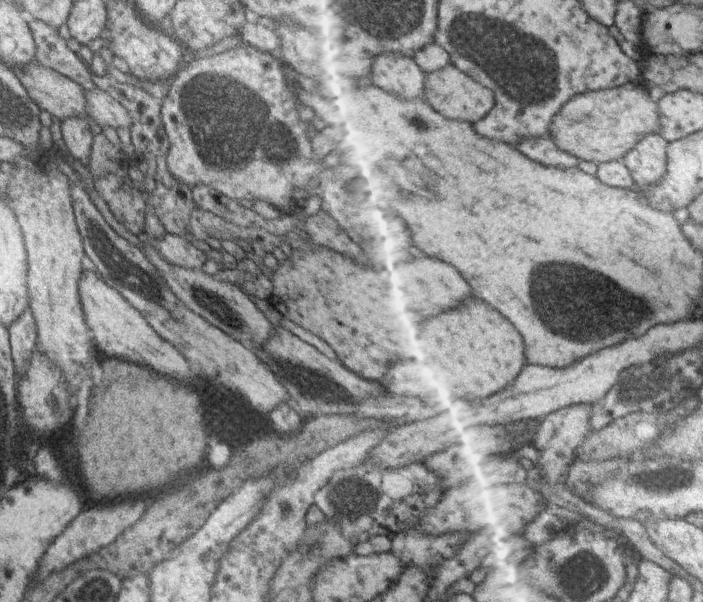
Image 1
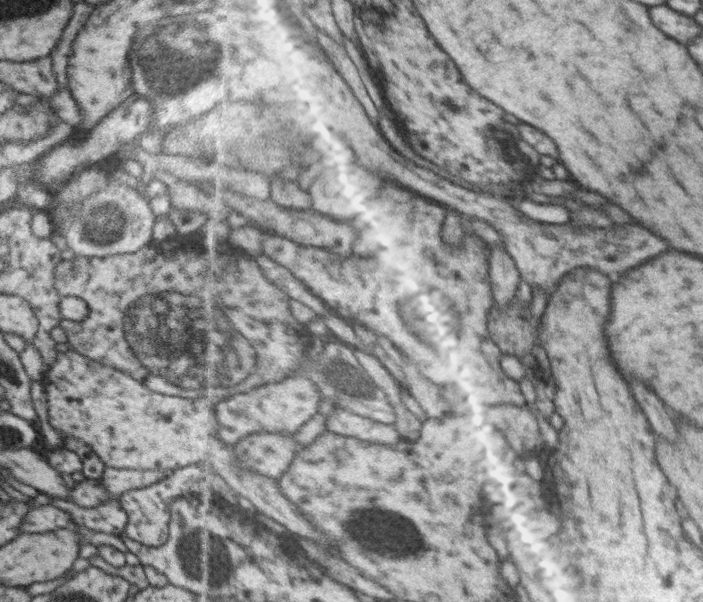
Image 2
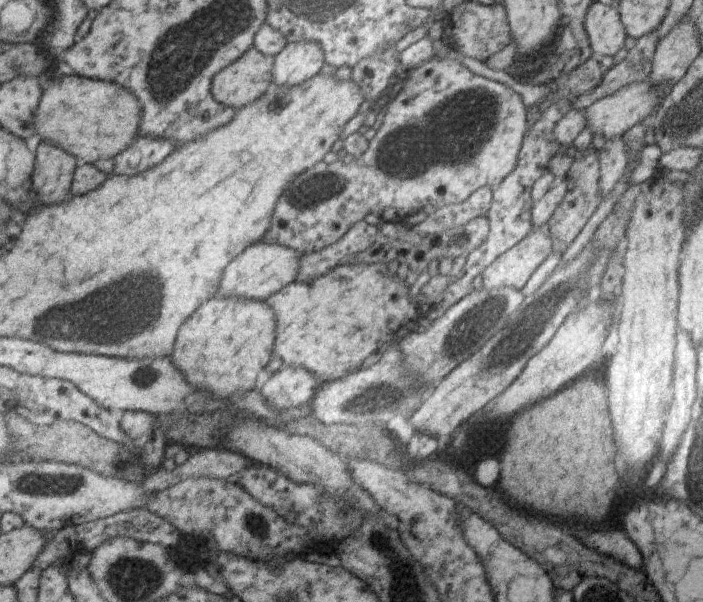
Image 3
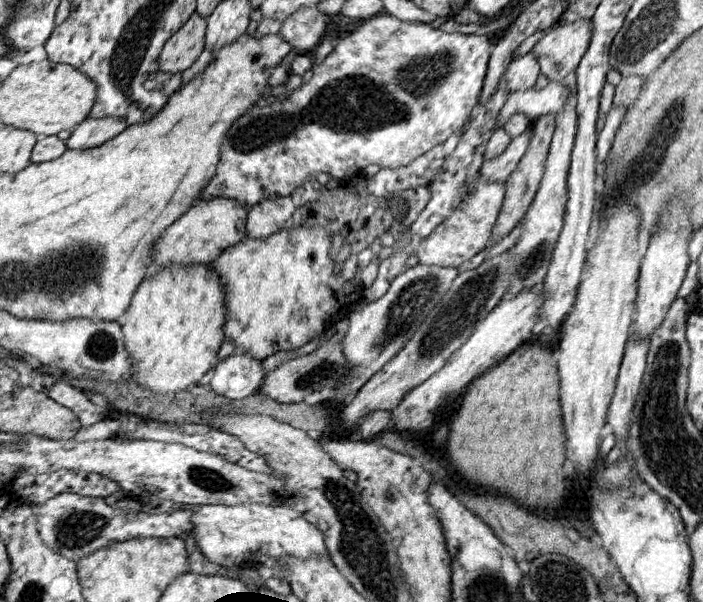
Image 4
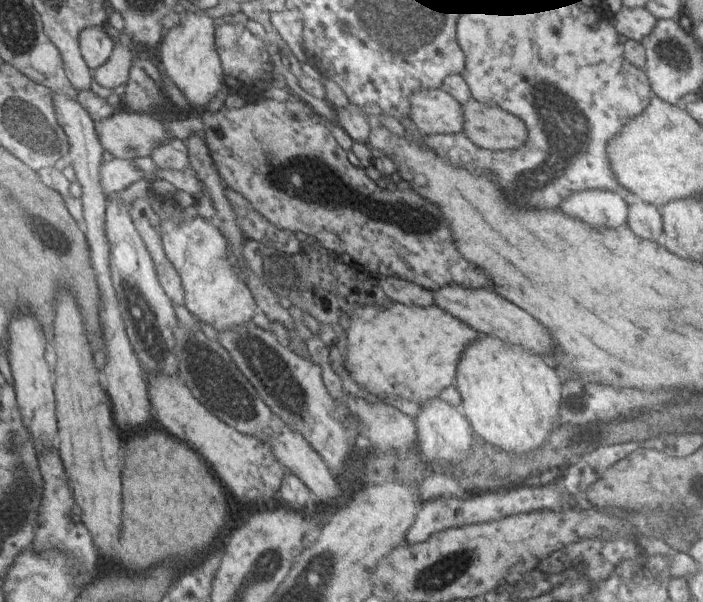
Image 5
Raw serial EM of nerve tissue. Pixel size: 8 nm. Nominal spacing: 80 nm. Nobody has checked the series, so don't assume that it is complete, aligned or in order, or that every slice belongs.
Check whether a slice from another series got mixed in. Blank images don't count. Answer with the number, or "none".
2

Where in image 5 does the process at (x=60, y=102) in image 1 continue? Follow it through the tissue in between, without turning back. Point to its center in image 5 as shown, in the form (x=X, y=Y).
(x=129, y=135)

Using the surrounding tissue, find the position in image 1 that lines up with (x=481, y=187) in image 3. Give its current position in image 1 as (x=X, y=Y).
(x=203, y=180)

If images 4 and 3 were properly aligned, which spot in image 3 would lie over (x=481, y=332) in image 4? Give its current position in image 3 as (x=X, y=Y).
(x=530, y=370)

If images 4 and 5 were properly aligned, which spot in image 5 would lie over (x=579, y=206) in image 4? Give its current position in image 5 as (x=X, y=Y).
(x=101, y=258)

